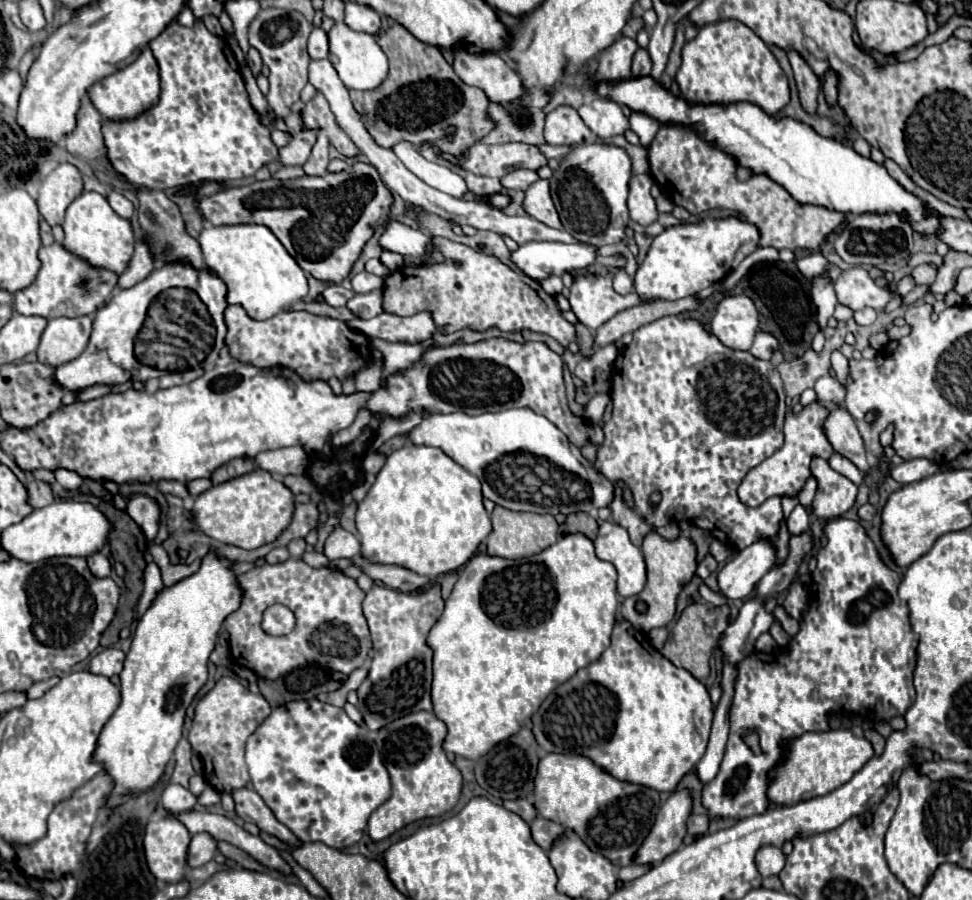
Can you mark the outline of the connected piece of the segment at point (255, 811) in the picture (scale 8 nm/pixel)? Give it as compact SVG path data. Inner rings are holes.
M245 786L245 788L235 788L231 792L233 800L235 800L235 812L245 820L245 822L253 822L259 826L259 830L267 832L267 834L273 834L277 836L279 840L291 844L291 846L297 846L299 840L289 832L289 828L285 828L275 816L273 812L265 806L265 802L261 800L261 796Z

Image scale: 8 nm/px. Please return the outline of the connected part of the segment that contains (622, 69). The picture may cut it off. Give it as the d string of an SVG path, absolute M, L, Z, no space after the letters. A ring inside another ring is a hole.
M619 38L613 46L609 46L605 52L601 52L599 58L599 68L593 78L593 82L617 82L629 78L629 68L631 68L631 58L637 50L637 42L631 38Z

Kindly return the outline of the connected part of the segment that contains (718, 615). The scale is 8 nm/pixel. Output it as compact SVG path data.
M693 602L689 604L679 620L675 622L673 630L669 632L669 640L663 646L661 654L671 660L675 666L685 668L687 672L691 672L697 680L705 680L709 676L709 658L711 652L719 640L719 636L723 634L723 630L729 626L729 606L713 606L707 602Z

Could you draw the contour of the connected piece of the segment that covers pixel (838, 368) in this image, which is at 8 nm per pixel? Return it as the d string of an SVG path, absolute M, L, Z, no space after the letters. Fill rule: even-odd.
M833 350L833 354L831 354L831 366L833 366L835 374L839 376L839 380L845 382L847 380L847 358L839 350Z

